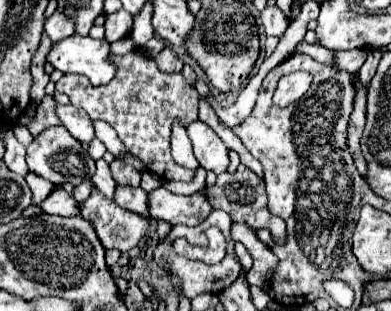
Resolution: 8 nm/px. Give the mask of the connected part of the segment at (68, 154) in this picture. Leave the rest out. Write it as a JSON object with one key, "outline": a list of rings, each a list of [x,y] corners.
{"outline":[[[51,126],[43,130],[27,146],[27,166],[31,172],[47,178],[53,184],[73,184],[79,186],[83,180],[89,180],[95,174],[95,160],[89,154],[89,148],[75,140],[65,126]]]}

